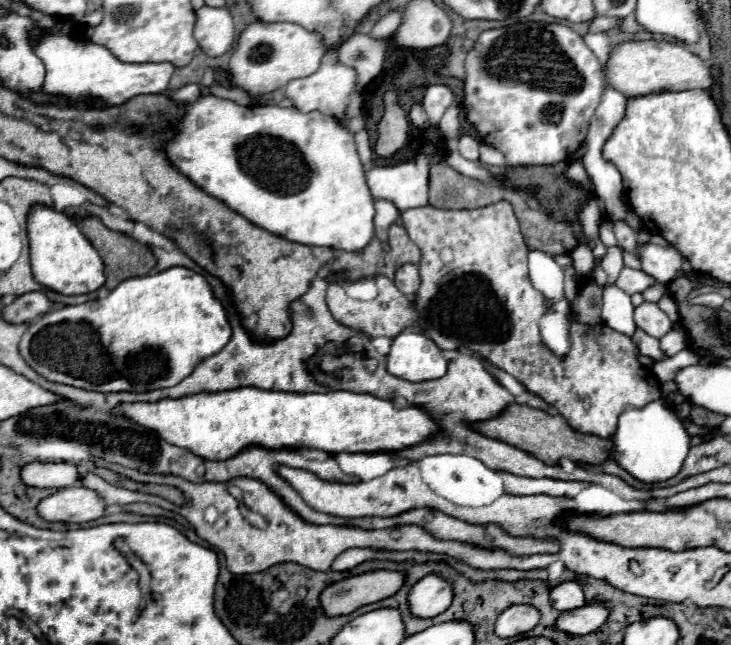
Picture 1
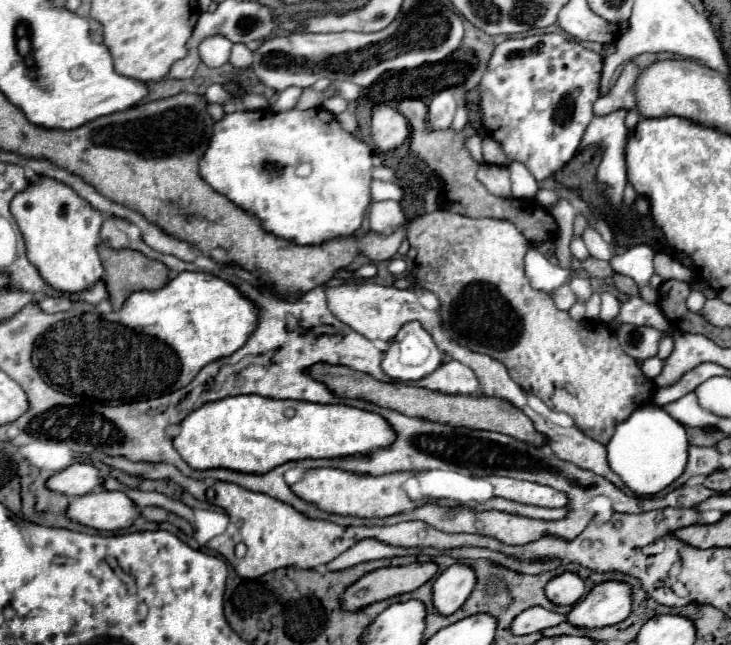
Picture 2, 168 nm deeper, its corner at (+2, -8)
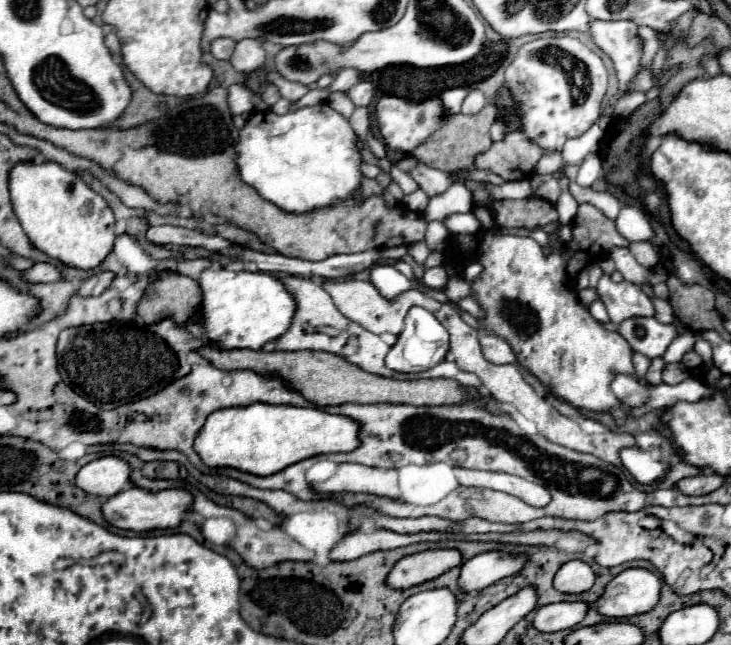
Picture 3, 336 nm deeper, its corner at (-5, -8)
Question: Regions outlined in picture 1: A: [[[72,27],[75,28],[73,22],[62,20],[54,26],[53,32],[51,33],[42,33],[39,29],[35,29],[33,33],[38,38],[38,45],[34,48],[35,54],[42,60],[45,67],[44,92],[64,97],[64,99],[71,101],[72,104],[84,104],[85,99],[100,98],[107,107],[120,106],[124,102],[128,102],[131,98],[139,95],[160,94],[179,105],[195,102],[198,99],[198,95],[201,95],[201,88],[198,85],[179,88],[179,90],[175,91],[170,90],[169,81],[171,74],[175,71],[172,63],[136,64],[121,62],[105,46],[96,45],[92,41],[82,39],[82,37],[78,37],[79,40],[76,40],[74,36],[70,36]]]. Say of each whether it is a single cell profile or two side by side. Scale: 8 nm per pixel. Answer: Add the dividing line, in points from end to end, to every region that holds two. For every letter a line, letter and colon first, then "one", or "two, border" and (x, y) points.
A: one

